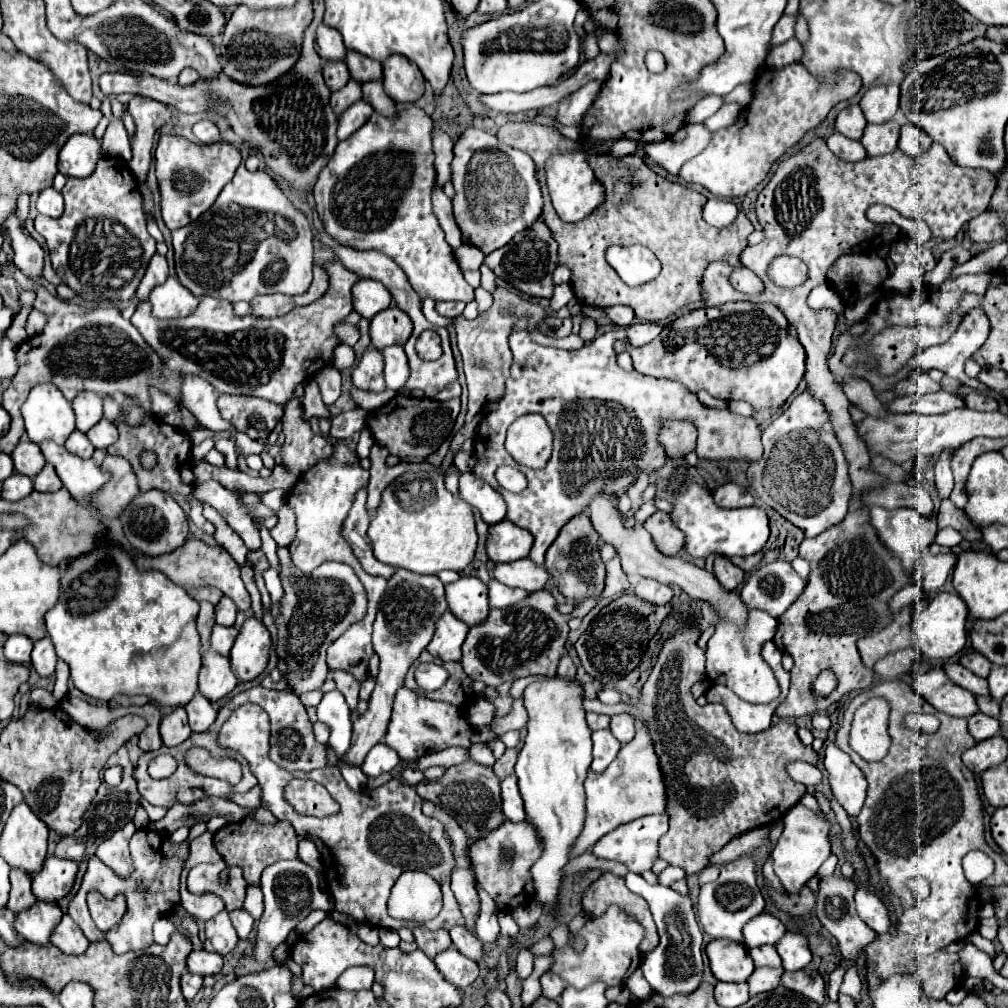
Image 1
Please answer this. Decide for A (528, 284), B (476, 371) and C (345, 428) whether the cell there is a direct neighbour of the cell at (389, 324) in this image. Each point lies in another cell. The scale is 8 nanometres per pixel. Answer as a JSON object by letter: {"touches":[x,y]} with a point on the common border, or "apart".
{"A":"apart","B":"apart","C":"apart"}

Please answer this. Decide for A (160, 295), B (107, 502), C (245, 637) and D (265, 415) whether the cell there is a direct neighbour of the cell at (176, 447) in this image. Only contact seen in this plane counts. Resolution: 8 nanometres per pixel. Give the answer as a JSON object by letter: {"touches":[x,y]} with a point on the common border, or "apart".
{"A":"apart","B":{"touches":[131,467]},"C":"apart","D":"apart"}

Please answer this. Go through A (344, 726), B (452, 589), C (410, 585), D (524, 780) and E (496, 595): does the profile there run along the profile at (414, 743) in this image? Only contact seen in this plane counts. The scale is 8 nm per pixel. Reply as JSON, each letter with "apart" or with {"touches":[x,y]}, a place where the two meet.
{"A":"apart","B":"apart","C":{"touches":[391,712]},"D":"apart","E":"apart"}

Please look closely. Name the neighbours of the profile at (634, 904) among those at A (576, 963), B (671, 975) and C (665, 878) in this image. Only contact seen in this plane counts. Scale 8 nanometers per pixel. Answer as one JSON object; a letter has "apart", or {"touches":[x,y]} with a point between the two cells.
{"A":{"touches":[626,914]},"B":{"touches":[649,911]},"C":"apart"}

